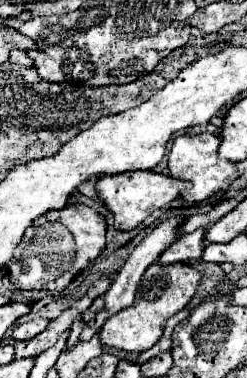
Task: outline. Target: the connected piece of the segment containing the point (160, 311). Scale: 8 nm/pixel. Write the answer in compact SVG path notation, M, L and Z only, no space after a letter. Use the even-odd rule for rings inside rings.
M154 262L142 276L138 290L136 290L136 300L130 308L124 308L116 314L112 314L102 330L100 330L100 342L110 346L110 348L118 348L118 350L126 350L126 352L144 352L148 348L152 348L162 332L164 332L164 324L168 318L172 318L176 312L180 312L192 298L192 294L196 292L200 282L200 272L194 266L188 264L162 264L162 262Z

